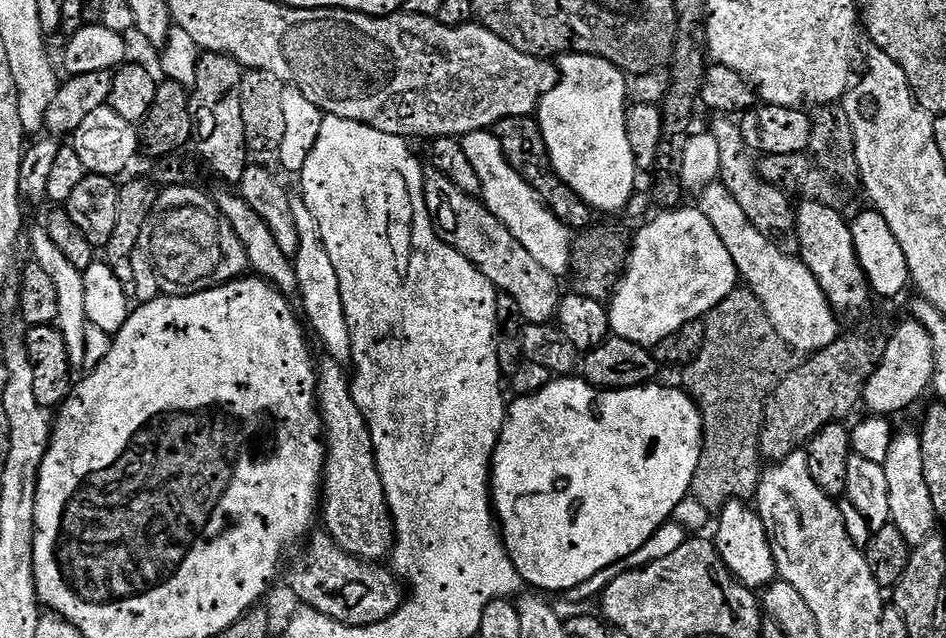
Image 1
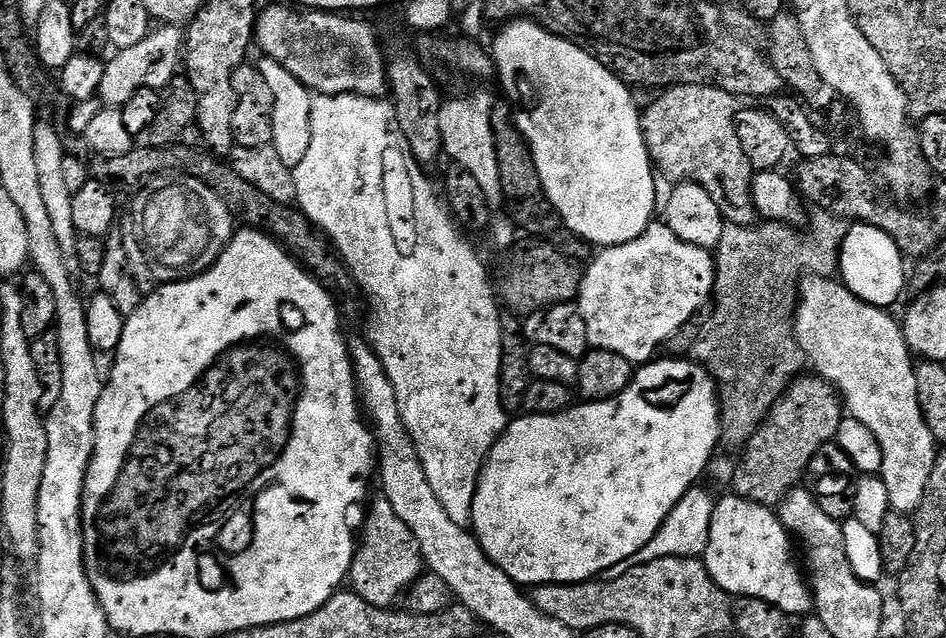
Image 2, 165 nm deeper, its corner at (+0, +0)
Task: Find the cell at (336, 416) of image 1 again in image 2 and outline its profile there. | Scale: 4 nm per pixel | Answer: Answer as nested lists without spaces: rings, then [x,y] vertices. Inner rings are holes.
[[[373,495],[366,508],[358,547],[352,555],[351,591],[357,592],[375,608],[392,608],[395,600],[399,596],[401,599],[421,574],[418,538],[414,538],[414,534],[410,534],[410,526],[406,526],[406,522],[394,514],[394,506],[390,506],[385,496]]]

